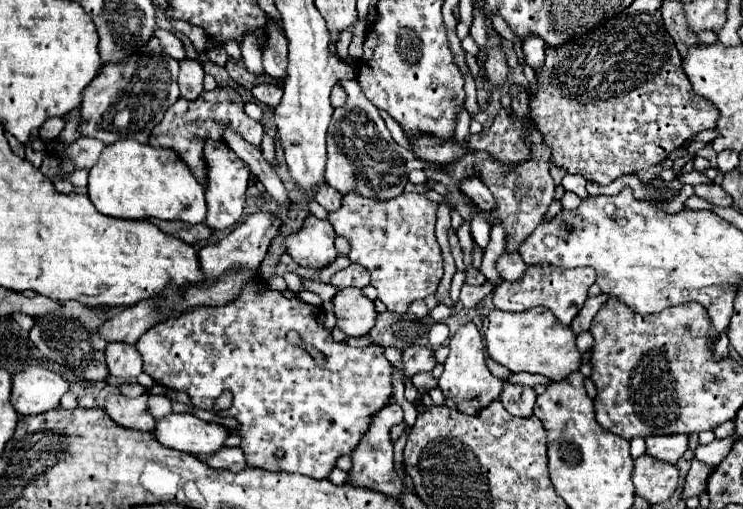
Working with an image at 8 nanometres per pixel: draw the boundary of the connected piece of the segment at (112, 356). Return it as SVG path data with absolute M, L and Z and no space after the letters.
M107 343L105 347L107 367L113 377L133 379L141 373L141 355L127 343Z

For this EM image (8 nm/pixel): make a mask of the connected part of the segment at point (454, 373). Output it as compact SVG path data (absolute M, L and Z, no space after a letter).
M473 323L463 325L449 341L451 353L445 361L445 369L443 375L439 379L439 387L445 395L445 399L451 399L455 403L463 403L463 401L471 401L471 399L479 399L481 407L487 407L489 403L501 399L501 391L503 391L503 381L497 379L485 361L485 345L483 345L483 337L479 333L479 329Z

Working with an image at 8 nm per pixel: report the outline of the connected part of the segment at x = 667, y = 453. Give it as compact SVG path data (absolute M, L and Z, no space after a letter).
M677 433L677 435L655 435L655 437L647 437L647 455L657 457L661 461L669 461L669 463L677 463L683 453L687 451L687 439L689 435Z

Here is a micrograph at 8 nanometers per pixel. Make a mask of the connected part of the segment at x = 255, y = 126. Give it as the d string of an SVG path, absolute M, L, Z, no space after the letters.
M215 89L215 91L203 91L197 101L185 101L179 99L177 105L169 107L161 125L153 129L153 137L149 137L149 145L153 147L165 147L179 153L179 157L187 163L187 167L193 171L197 181L201 185L207 185L205 177L205 161L203 161L203 145L207 139L221 139L221 125L229 125L229 129L237 129L251 145L259 149L263 139L263 125L243 111L241 95L235 89Z

